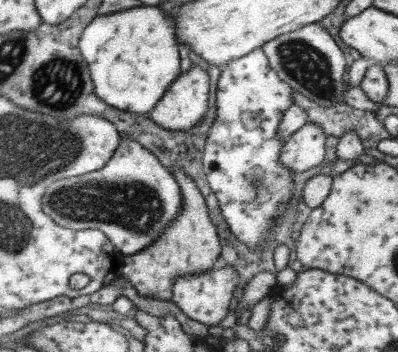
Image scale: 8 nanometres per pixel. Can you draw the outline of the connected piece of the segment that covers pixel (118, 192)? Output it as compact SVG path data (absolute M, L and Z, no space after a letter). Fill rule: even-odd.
M122 138L120 148L104 169L54 182L45 194L46 213L75 231L102 230L124 256L149 248L170 227L184 207L176 175L136 139Z

